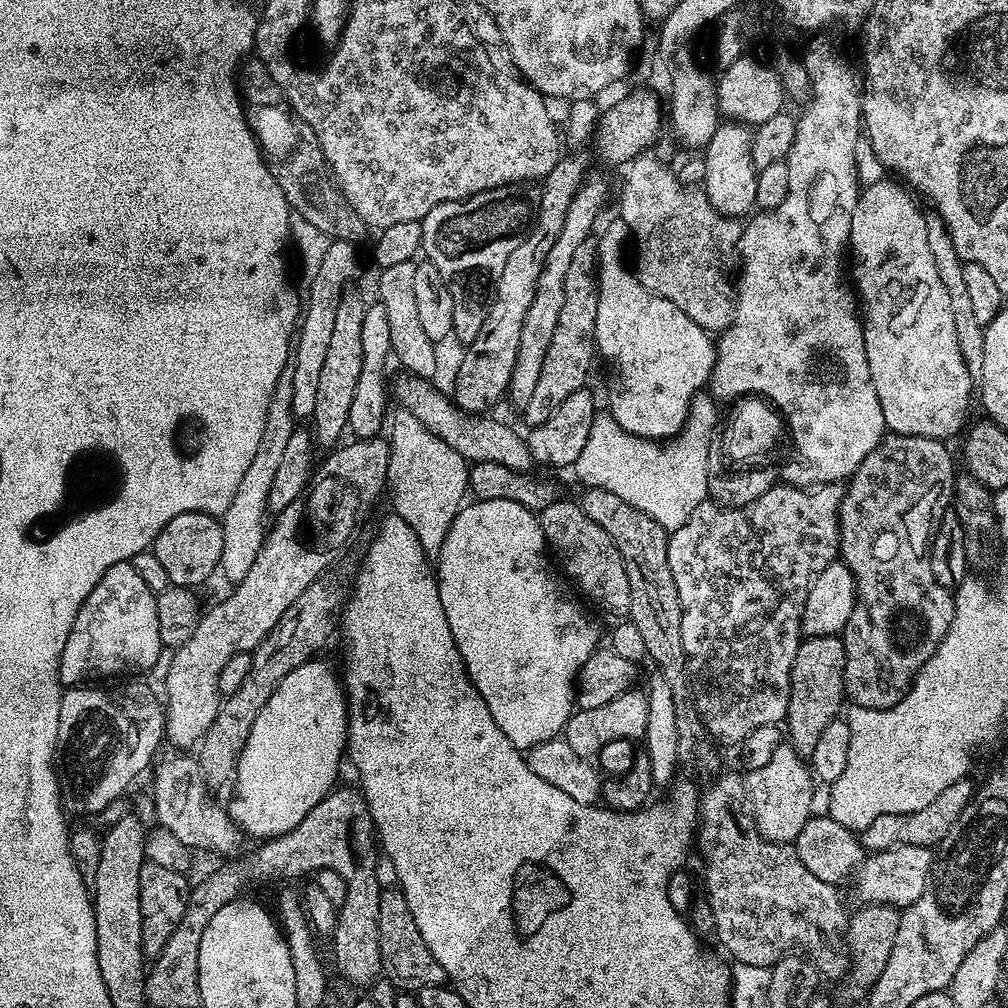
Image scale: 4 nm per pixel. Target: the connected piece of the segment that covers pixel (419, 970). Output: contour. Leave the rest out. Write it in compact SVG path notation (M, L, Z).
M385 887L378 898L378 942L383 975L397 989L419 990L445 983L442 965L434 959L434 954L430 954L426 942L422 942L414 914L410 914L410 906L406 906L406 898L399 887Z

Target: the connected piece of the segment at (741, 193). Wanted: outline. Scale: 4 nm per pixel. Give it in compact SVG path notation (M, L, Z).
M743 122L721 123L703 153L706 176L702 187L714 210L730 217L747 217L758 204L758 169L752 161L752 132L749 125Z

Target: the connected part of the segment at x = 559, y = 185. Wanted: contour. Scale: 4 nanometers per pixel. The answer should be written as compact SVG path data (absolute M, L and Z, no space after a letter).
M570 152L563 155L555 164L554 170L544 177L540 186L542 190L538 192L533 225L519 248L506 258L496 290L492 294L492 305L488 307L486 322L482 322L482 330L478 330L478 338L474 338L474 342L463 349L464 357L456 368L456 385L450 392L456 405L464 412L487 413L488 403L499 396L503 397L508 391L508 383L514 374L514 362L518 358L518 342L522 342L522 322L526 322L526 310L530 310L530 302L534 302L538 276L555 239L562 232L570 202L588 174L588 160L584 154Z

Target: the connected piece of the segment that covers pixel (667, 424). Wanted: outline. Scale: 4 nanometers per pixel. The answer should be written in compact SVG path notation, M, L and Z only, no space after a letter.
M619 218L613 219L613 224L608 224L604 228L604 233L598 236L598 318L596 319L596 351L602 357L608 359L608 364L612 367L612 389L608 392L608 408L607 411L616 419L618 424L624 430L635 436L645 436L648 440L659 440L661 442L674 438L683 430L684 423L688 417L688 407L692 404L692 400L696 397L696 393L701 391L712 379L712 367L716 361L716 345L710 333L703 329L693 319L688 318L682 310L674 304L667 301L656 293L652 293L646 287L642 286L636 277L635 271L626 263L624 265L624 240L629 239L628 229Z

